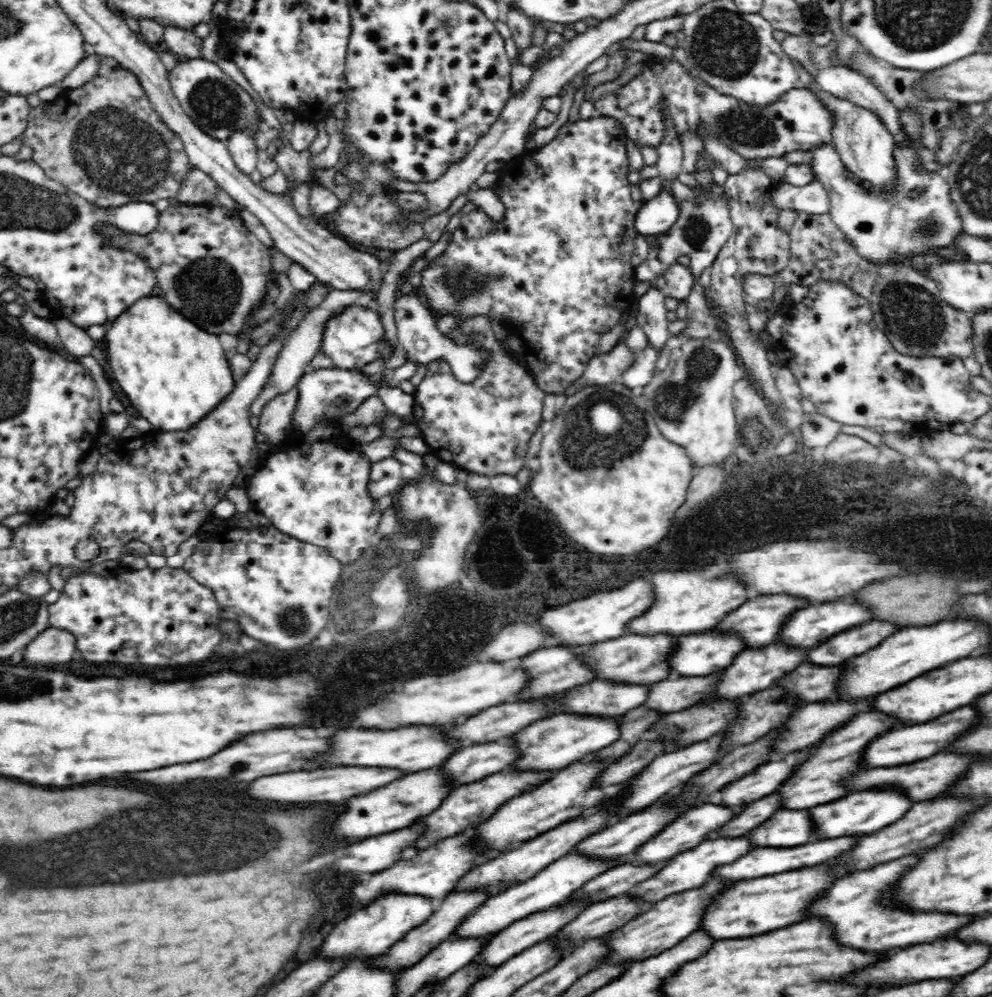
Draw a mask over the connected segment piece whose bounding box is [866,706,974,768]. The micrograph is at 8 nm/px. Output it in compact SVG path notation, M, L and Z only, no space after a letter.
M966 706L956 712L944 714L936 720L930 720L922 726L912 726L912 728L902 728L902 730L890 732L868 748L866 764L874 766L874 768L890 768L890 764L910 764L910 760L922 760L922 756L942 754L942 752L946 752L946 740L950 740L950 736L958 736L958 732L962 732L962 728L966 728L966 724L970 724L970 716L974 716L974 708Z

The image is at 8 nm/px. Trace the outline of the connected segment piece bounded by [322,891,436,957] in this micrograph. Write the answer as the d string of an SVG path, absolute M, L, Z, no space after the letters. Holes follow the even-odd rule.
M388 891L376 896L364 910L352 914L348 920L340 922L328 936L322 954L326 956L374 956L388 952L399 939L406 936L416 925L430 920L435 900L421 894L402 891ZM380 952L380 954L378 954Z

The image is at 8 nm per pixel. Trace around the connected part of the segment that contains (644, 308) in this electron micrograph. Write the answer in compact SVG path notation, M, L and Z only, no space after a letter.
M650 286L646 292L638 299L637 304L639 307L639 315L634 320L636 325L645 333L645 336L648 338L648 341L652 346L654 346L659 352L662 350L662 346L666 344L666 340L670 337L668 333L668 324L669 321L666 319L666 302L667 296L660 291L657 287Z

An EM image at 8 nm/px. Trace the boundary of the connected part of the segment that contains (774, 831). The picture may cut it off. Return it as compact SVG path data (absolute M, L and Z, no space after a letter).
M782 810L772 816L762 828L750 834L758 846L772 846L772 848L796 848L810 842L810 820L806 820L806 810Z

